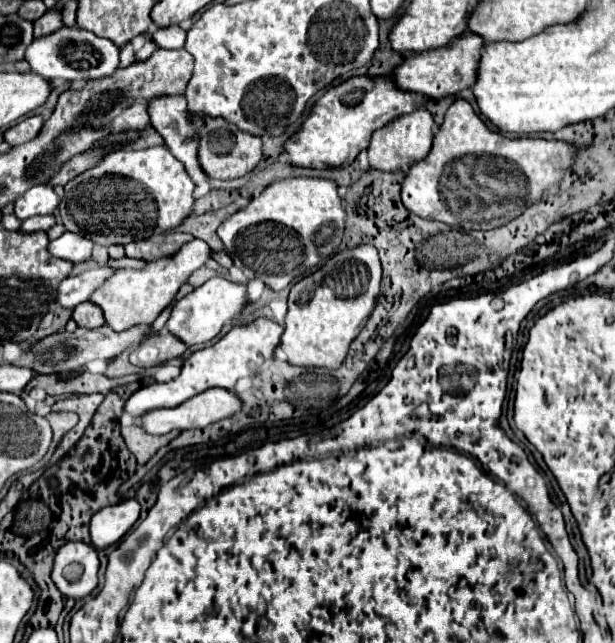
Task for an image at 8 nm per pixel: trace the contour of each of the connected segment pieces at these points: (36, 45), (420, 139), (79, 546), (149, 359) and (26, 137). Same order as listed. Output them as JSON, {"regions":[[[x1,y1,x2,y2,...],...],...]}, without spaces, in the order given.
{"regions":[[[62,27,56,33,34,39,32,45,26,49,26,61,30,63,32,71,46,77,46,79,100,79,112,75,120,65,120,49,108,39,96,37,90,31,82,31,80,27]],[[416,109,414,113,402,115,372,135,372,141,368,147,370,167,378,171,388,171,388,173,394,173,394,171,406,173,412,165,416,165,430,153,432,139,434,139,434,121,426,109]],[[70,541,64,543,54,557,52,581,64,597,82,599,96,589,98,567,98,553,92,545]],[[162,331,162,333,156,333,156,335,148,337,138,347,134,347,130,351,130,363,146,369,146,367,166,363,166,361,170,361,174,357,180,357,186,351,188,351,188,345,184,345,172,333]],[[32,115,32,117,16,123,14,127,10,127,4,133,4,139,12,147,14,145,22,145,22,143,26,143,26,141,30,141,30,139,34,139,38,135,38,131,42,129,42,123,44,123,44,117,42,115]]]}

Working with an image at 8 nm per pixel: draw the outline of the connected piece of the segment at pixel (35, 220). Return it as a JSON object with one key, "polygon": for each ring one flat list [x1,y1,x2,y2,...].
{"polygon":[[36,215,22,223,22,231,48,231,56,223,54,215]]}

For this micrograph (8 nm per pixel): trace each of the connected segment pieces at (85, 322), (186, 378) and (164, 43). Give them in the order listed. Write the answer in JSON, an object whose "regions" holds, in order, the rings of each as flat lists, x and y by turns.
{"regions":[[[84,301,84,303,80,303,80,305,74,309,72,319,78,323,78,327,94,329,94,327,98,327,98,325,104,323,104,313,102,313,102,309,98,309,96,303]],[[256,319,248,325,236,325,232,327,220,341,216,341,214,345,208,345,200,351,194,351,182,365,182,373,168,381,168,383,152,383,146,387,140,387,124,405,124,413,128,413,134,419,144,417,146,413,154,411,154,409,162,409,162,407,176,407,188,399,192,399,194,395,210,389,210,387,226,387,232,389,236,385,238,379,246,377,246,375,254,375,258,371,258,367,272,357,274,347,280,341,282,335,282,325,278,325,272,319]],[[170,25,164,29,154,29,152,39,156,41,159,48,180,49,184,47,186,34,180,25]]]}

